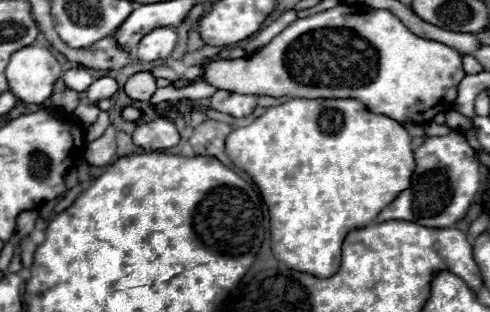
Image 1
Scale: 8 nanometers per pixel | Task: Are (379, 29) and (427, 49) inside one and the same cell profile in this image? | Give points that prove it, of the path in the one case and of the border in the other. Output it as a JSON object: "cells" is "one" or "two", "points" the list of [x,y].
{"cells":"one","points":[[424,50]]}

